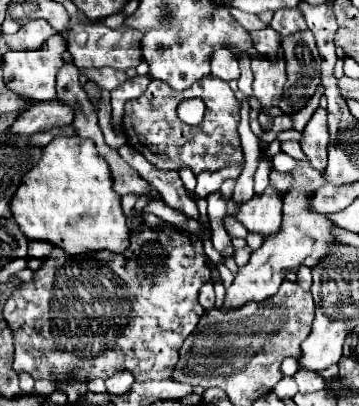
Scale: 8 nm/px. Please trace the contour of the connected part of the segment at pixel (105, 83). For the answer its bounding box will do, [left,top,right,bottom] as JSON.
[83,69,127,91]

